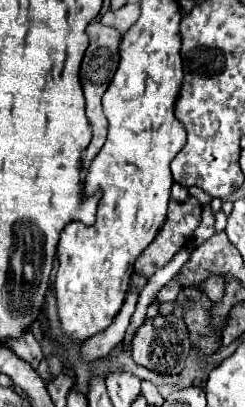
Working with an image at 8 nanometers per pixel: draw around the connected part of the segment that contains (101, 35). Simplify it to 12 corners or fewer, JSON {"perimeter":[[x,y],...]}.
{"perimeter":[[93,20],[81,86],[93,134],[81,164],[105,144],[101,96],[119,64],[119,30]]}

